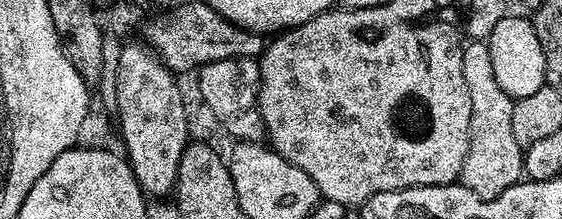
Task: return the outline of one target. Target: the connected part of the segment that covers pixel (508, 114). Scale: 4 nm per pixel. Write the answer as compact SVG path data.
M474 38L469 42L471 44L462 44L462 65L468 98L472 101L472 122L460 183L481 200L495 200L504 194L504 190L523 179L524 150L516 142L516 134L512 134L514 101L508 94L504 94L504 90L500 90L500 82L496 82L489 43L482 38Z

